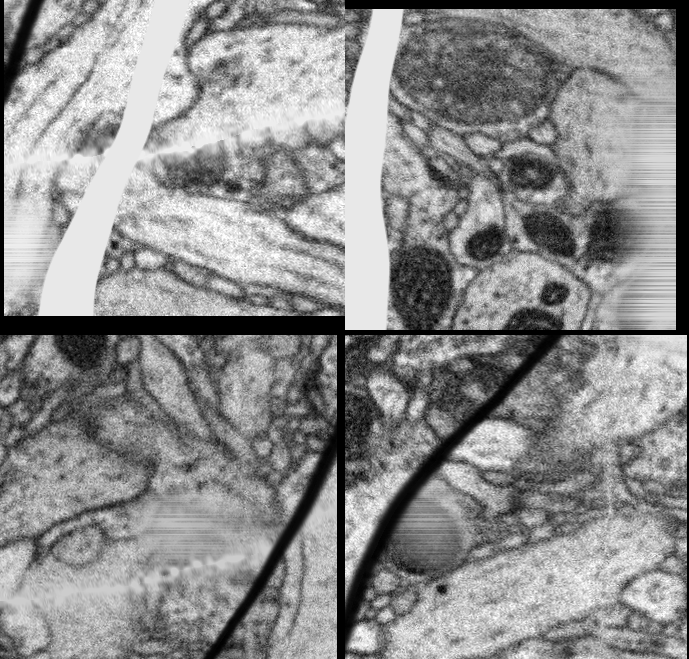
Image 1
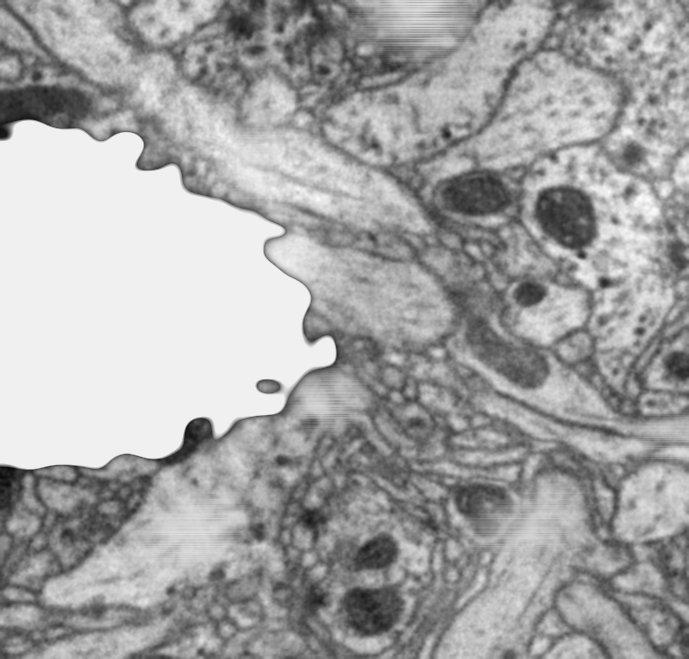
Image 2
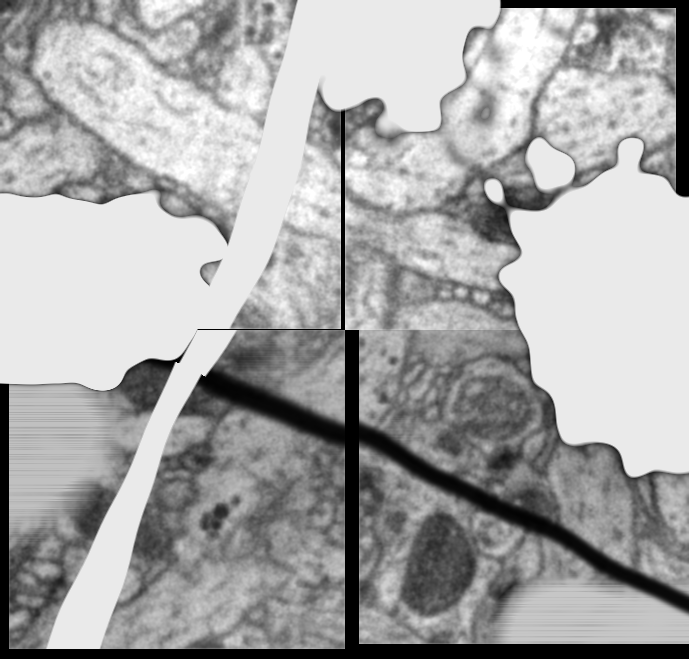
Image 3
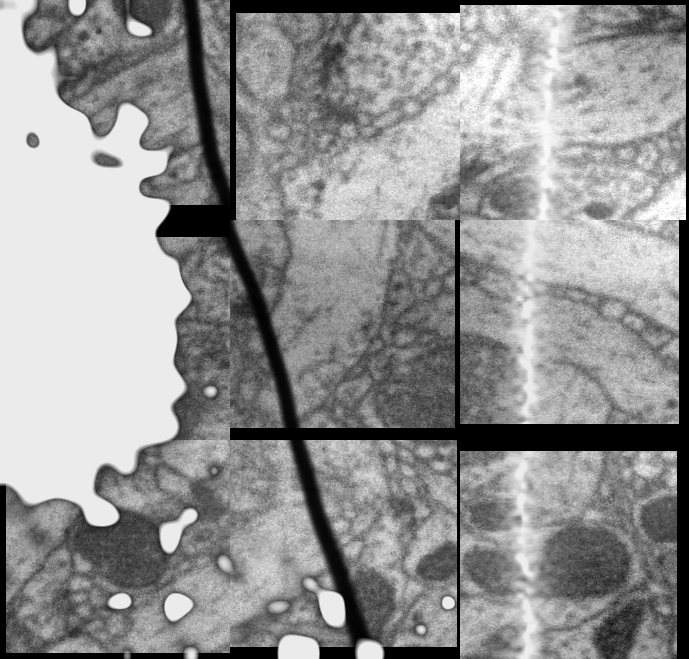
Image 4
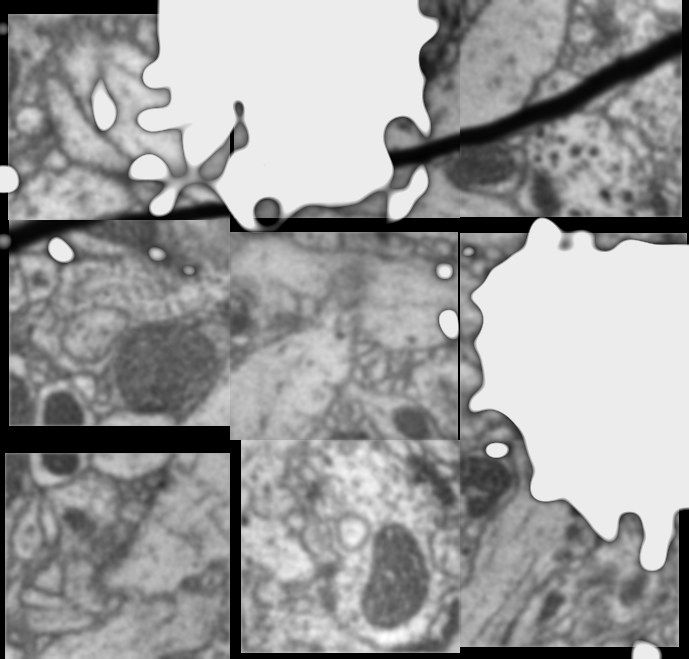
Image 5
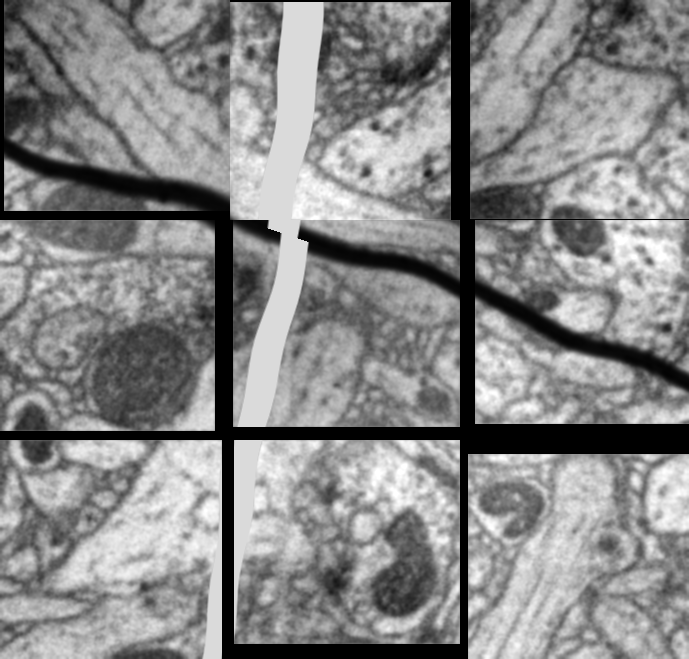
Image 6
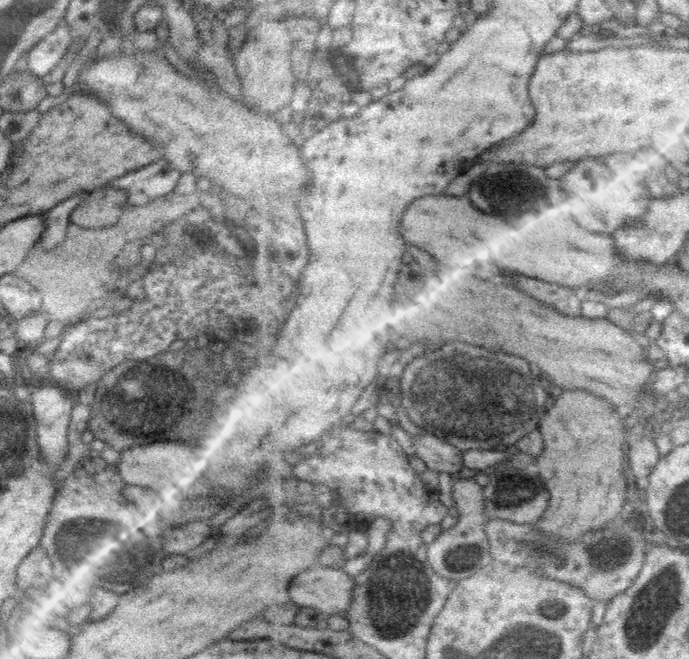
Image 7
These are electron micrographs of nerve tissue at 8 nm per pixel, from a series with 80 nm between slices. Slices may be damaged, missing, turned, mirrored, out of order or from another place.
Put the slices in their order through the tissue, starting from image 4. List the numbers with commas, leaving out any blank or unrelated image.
4, 1, 7, 3, 5, 6, 2

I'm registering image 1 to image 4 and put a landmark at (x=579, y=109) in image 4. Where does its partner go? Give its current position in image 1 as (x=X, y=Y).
(x=241, y=97)

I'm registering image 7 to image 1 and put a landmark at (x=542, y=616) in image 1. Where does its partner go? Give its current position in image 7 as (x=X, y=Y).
(x=224, y=620)

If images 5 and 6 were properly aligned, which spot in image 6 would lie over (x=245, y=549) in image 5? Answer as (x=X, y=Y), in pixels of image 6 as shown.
(x=254, y=547)

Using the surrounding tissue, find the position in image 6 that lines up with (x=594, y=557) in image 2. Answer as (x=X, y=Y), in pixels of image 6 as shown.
(x=613, y=552)

